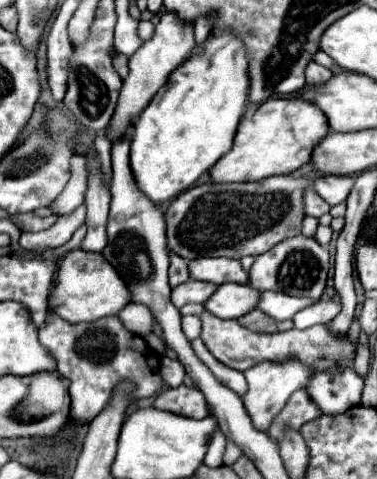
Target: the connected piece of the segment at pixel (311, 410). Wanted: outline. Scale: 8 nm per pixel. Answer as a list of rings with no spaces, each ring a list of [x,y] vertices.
[[[305,389],[301,391],[295,391],[291,395],[291,399],[287,401],[287,405],[283,407],[283,411],[275,417],[275,421],[271,423],[269,427],[269,435],[279,441],[283,437],[283,431],[285,427],[291,427],[291,429],[299,429],[303,423],[307,421],[313,421],[317,419],[319,415],[323,415],[319,411],[319,407],[315,407],[315,403],[311,403],[311,397],[307,395]]]

